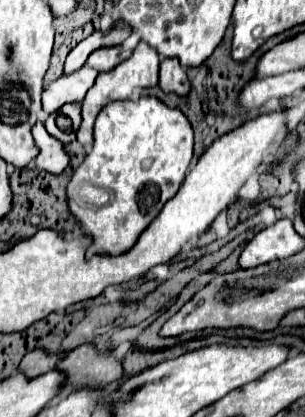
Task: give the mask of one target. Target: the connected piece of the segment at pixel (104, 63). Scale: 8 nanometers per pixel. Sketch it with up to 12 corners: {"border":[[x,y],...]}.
{"border":[[122,46],[98,48],[90,54],[88,66],[108,72],[130,56]]}

